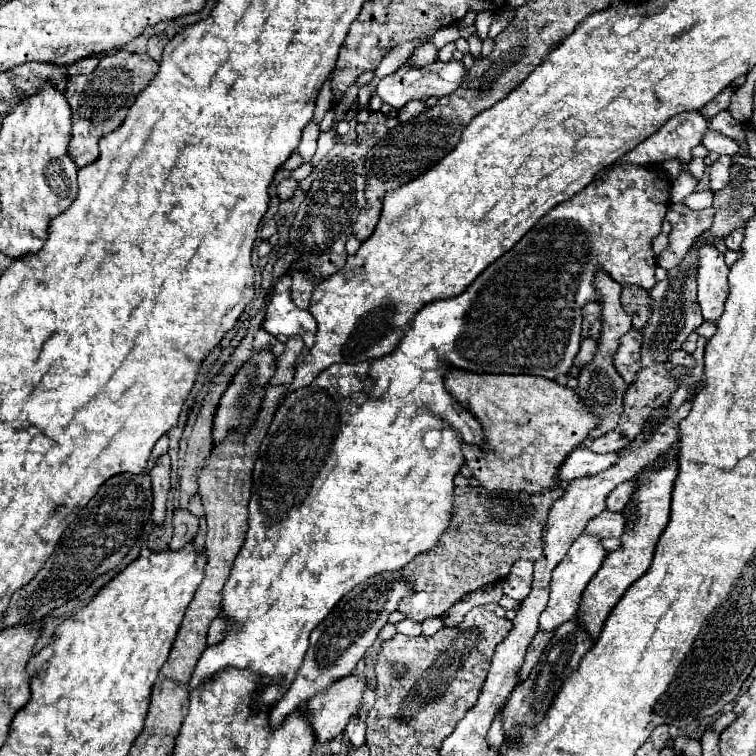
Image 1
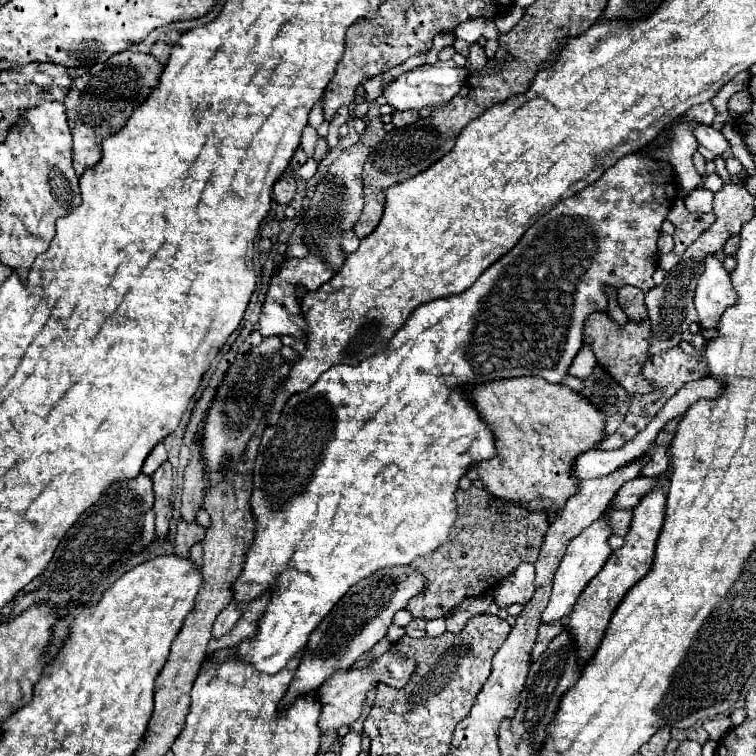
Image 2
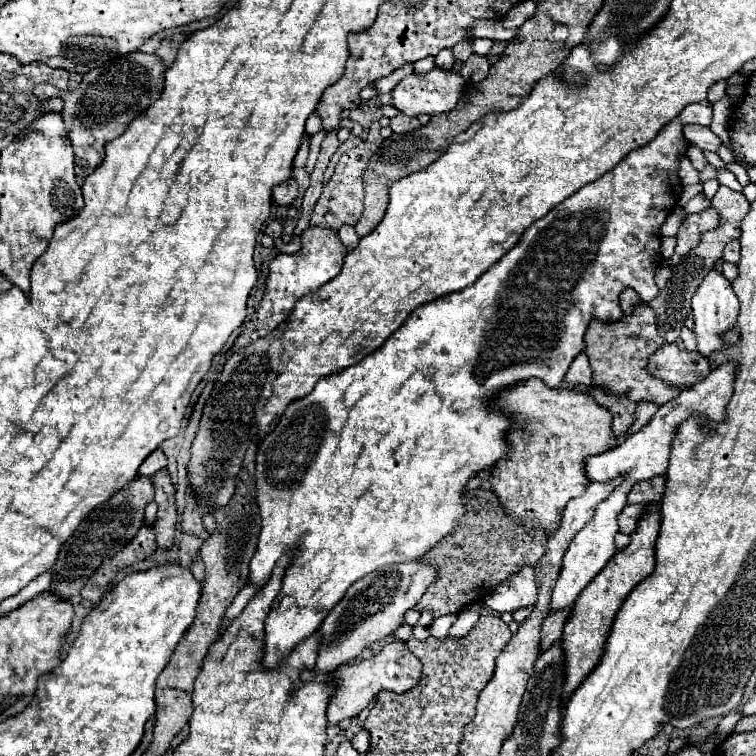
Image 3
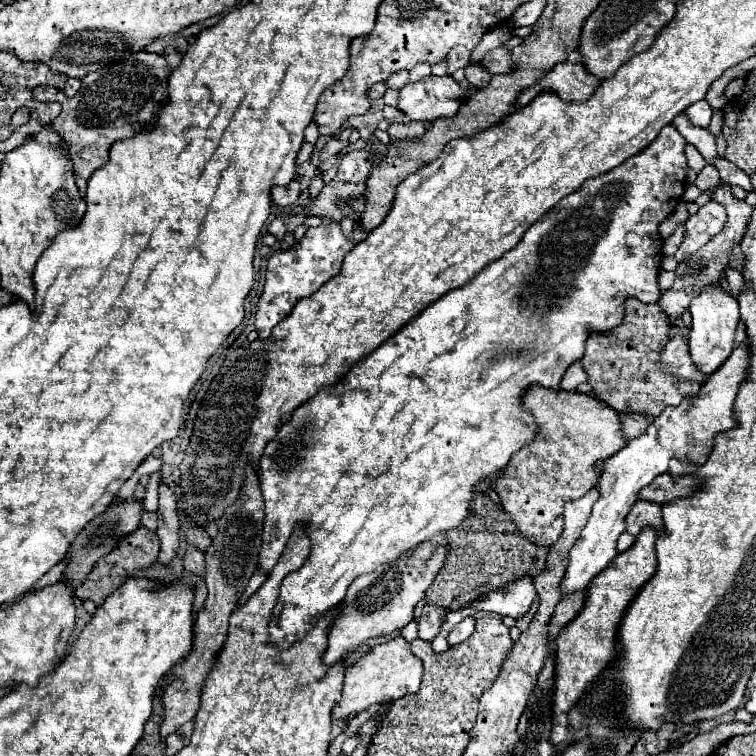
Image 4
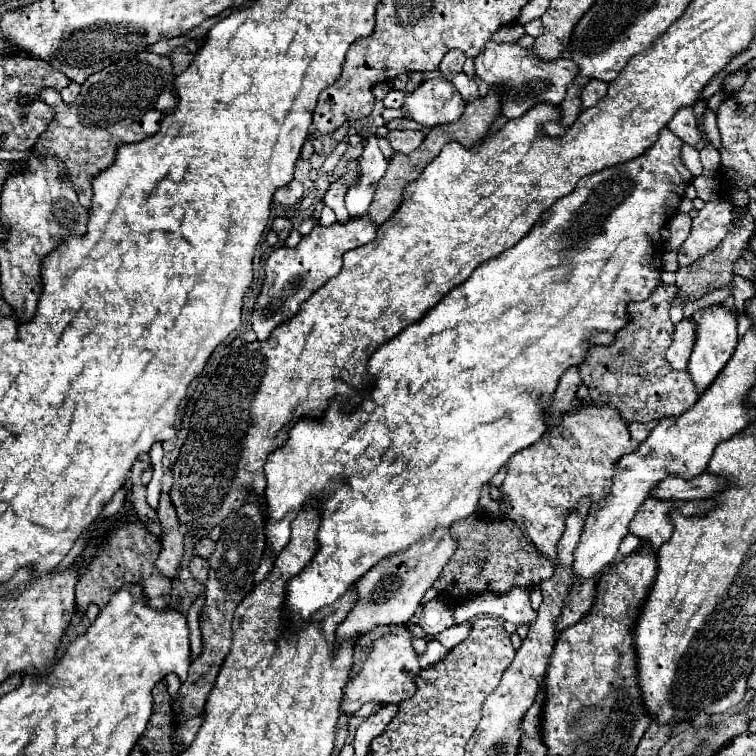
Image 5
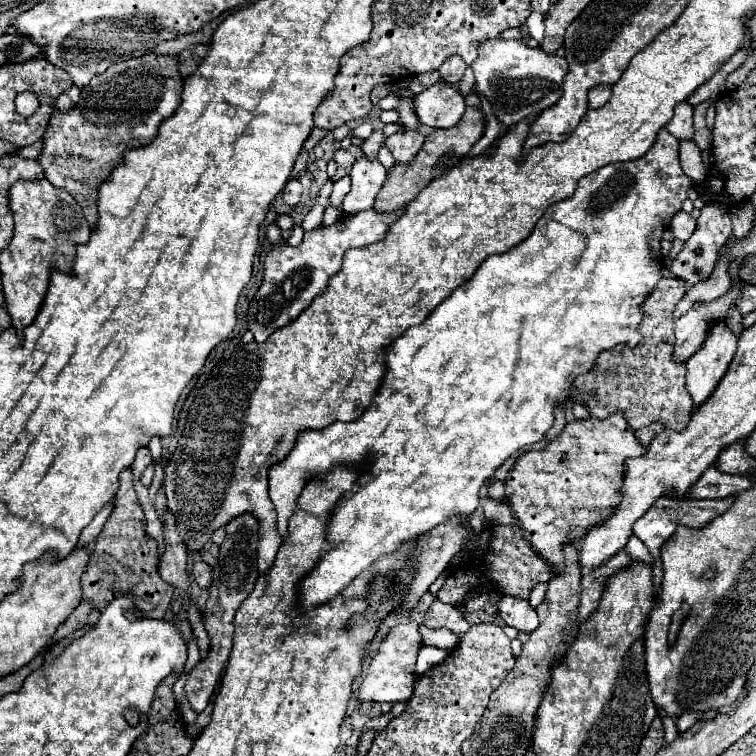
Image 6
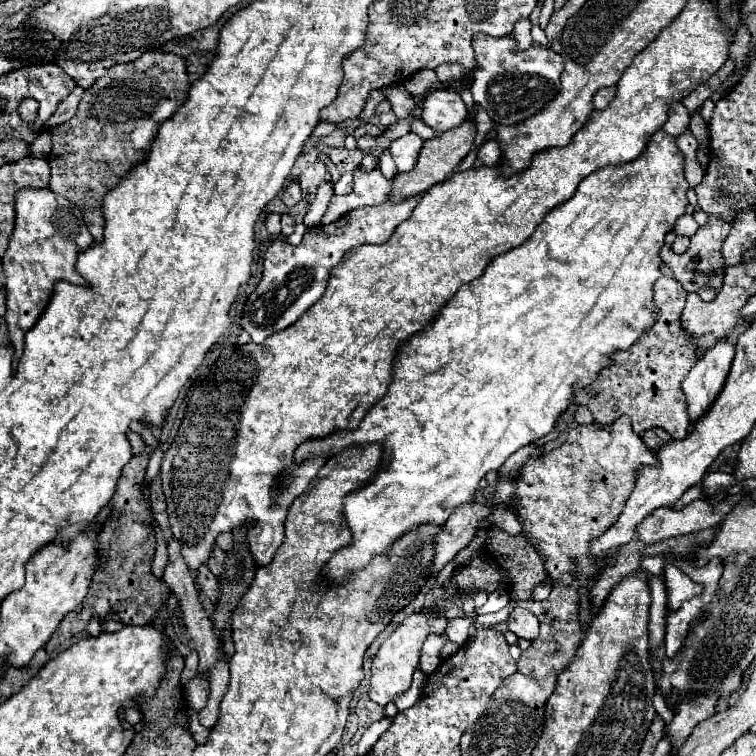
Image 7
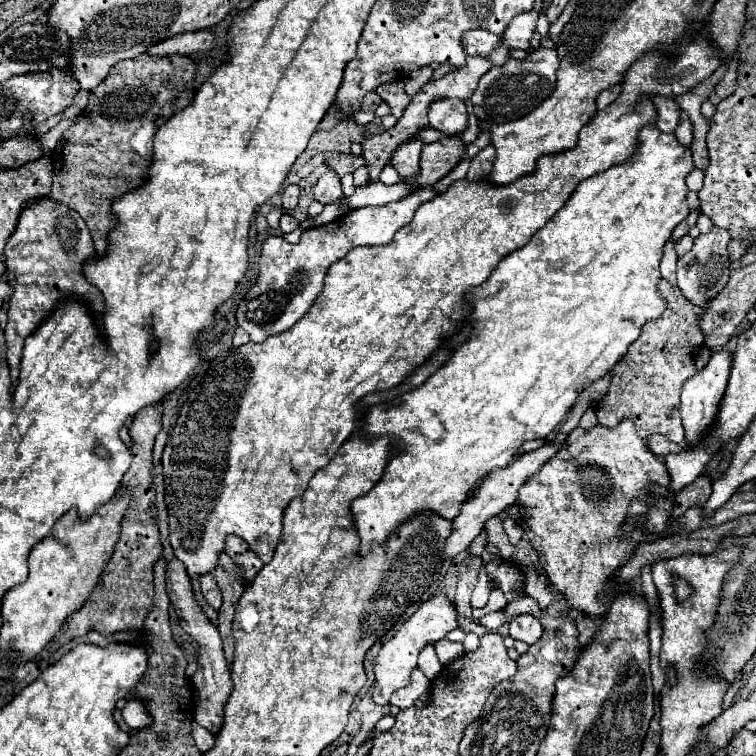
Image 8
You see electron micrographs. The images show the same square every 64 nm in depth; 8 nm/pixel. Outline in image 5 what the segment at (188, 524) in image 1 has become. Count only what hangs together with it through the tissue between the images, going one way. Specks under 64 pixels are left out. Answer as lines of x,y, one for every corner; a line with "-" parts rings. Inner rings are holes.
192,556
192,560
188,562
188,570
200,584
204,584
206,576
208,576
208,560
200,558
200,556

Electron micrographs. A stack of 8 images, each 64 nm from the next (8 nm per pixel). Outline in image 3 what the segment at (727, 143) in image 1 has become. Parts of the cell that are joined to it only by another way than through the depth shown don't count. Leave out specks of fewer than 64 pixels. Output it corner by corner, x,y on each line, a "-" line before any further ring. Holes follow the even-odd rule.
692,124
692,126
684,126
682,132
700,150
718,152
718,148
722,146
722,140
708,126
696,126
696,124

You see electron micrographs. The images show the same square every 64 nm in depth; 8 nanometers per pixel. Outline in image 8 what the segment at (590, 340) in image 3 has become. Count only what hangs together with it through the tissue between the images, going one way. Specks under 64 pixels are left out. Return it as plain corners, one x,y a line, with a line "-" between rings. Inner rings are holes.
660,280
658,294
666,302
666,310
658,320
646,322
632,350
610,370
610,386
604,398
594,406
598,424
614,428
622,418
630,418
636,426
640,438
650,434
664,434
672,442
684,442
684,426
680,416
680,386
696,372
694,354
704,342
704,336
698,328
698,312
668,280

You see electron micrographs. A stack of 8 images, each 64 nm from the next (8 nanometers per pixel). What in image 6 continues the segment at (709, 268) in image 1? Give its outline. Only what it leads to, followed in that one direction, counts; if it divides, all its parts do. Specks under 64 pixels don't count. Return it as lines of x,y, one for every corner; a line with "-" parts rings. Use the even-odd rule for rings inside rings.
724,320
710,322
702,348
686,362
686,388
694,398
694,406
702,404
724,376
736,352
736,340
736,334

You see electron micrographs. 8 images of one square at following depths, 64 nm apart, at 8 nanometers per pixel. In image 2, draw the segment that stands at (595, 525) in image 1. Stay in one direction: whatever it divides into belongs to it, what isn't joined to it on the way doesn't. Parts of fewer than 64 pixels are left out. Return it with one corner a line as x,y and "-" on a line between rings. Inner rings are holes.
610,510
608,512
608,524
612,534
616,536
624,536
630,528
630,520
632,520
632,510

